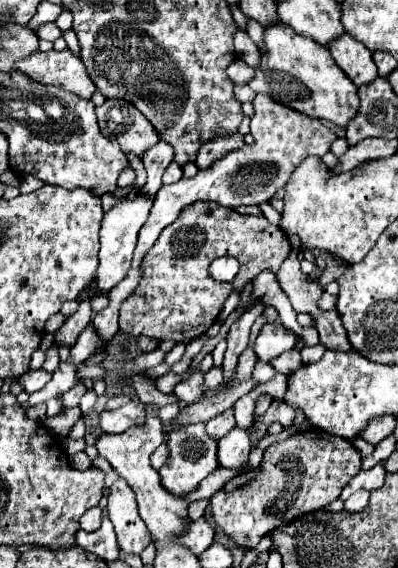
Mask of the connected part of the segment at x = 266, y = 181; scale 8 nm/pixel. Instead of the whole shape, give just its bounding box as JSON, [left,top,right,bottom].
[91,94,337,354]

